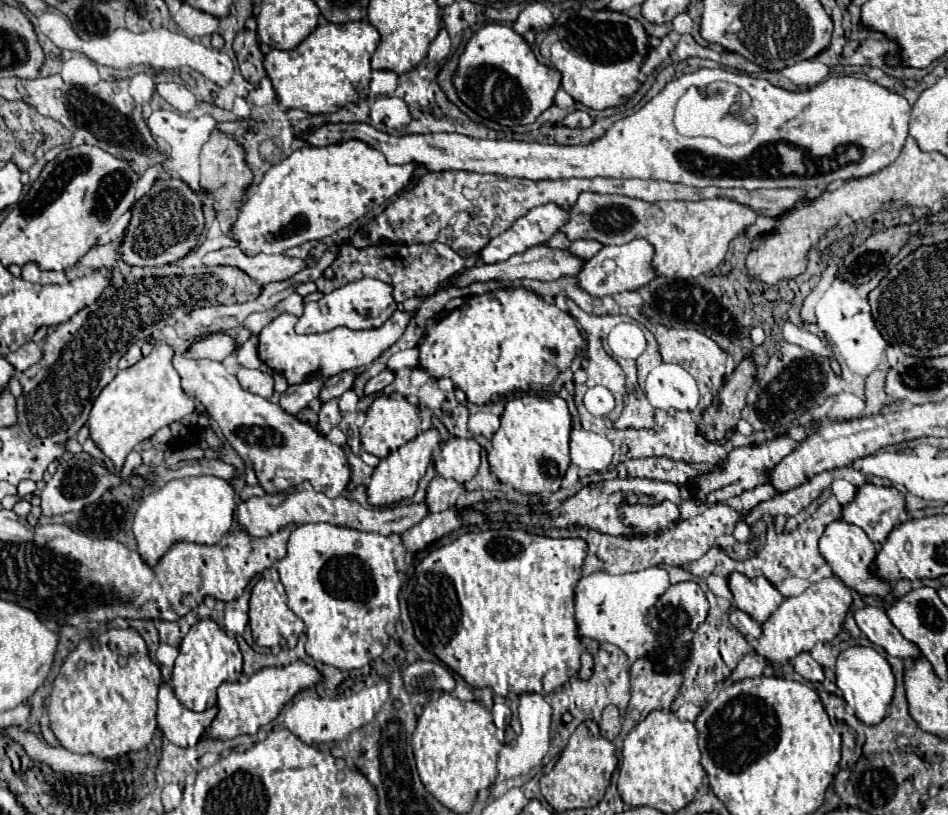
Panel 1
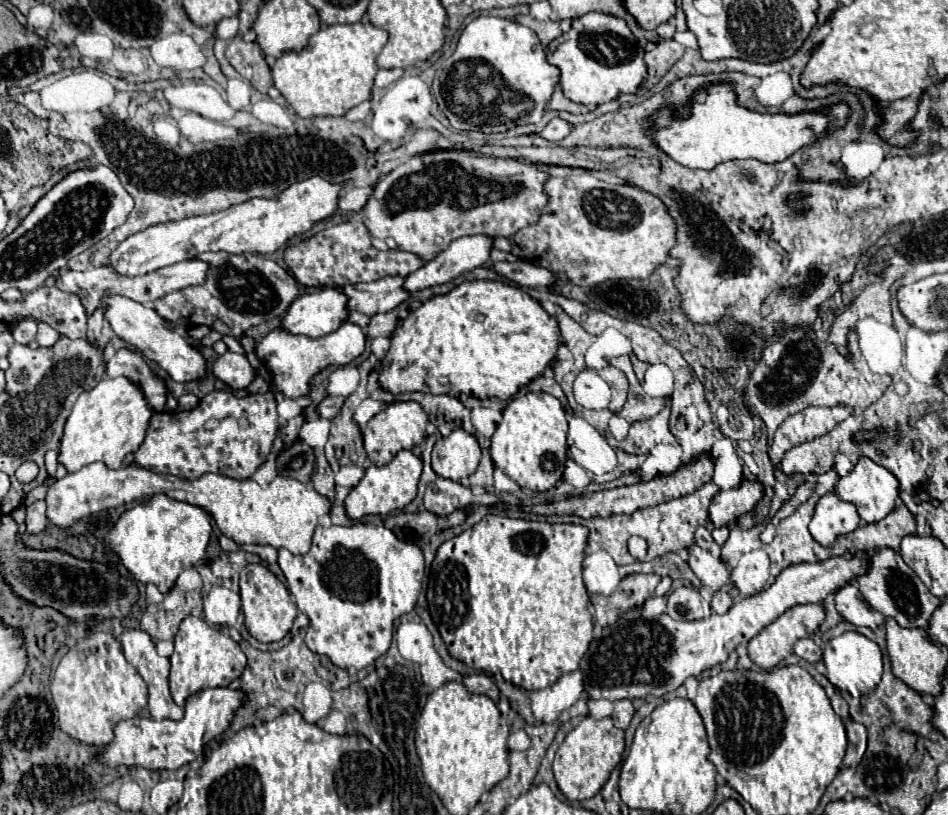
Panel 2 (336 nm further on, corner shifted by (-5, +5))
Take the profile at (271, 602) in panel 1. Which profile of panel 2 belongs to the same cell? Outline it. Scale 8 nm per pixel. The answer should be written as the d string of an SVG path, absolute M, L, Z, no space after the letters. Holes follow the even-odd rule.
M248 564L240 572L240 598L242 612L246 616L246 628L258 642L278 642L290 632L298 608L290 598L288 588L264 564Z

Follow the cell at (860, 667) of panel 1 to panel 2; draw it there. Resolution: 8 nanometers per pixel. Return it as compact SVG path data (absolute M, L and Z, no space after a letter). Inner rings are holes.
M844 632L842 636L836 636L830 642L826 642L824 664L828 668L828 680L840 689L843 698L848 703L849 714L850 708L856 706L856 702L860 700L861 694L872 692L880 684L880 678L882 678L882 650L880 650L880 646L858 632Z

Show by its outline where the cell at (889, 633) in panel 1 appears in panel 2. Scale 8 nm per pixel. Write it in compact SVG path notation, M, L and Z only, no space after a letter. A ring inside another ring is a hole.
M848 584L836 592L836 610L854 626L868 626L876 630L886 622L886 618L864 600L856 584Z

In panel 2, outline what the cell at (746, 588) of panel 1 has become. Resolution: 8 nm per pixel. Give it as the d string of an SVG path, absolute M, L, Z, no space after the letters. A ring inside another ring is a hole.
M698 546L688 548L688 552L690 552L690 562L688 564L704 586L712 588L714 592L724 588L724 586L732 586L730 570L720 556L712 554L710 550L702 550Z

